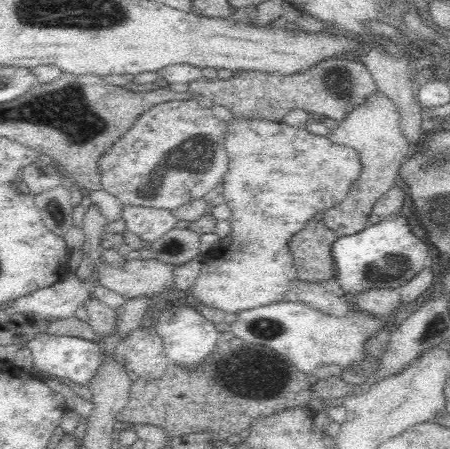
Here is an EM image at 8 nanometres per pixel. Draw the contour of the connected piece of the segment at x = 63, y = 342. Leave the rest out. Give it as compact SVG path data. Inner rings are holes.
M39 333L30 339L26 346L32 351L33 365L29 371L33 375L45 372L85 386L90 383L90 379L96 374L101 364L99 346L96 341Z

